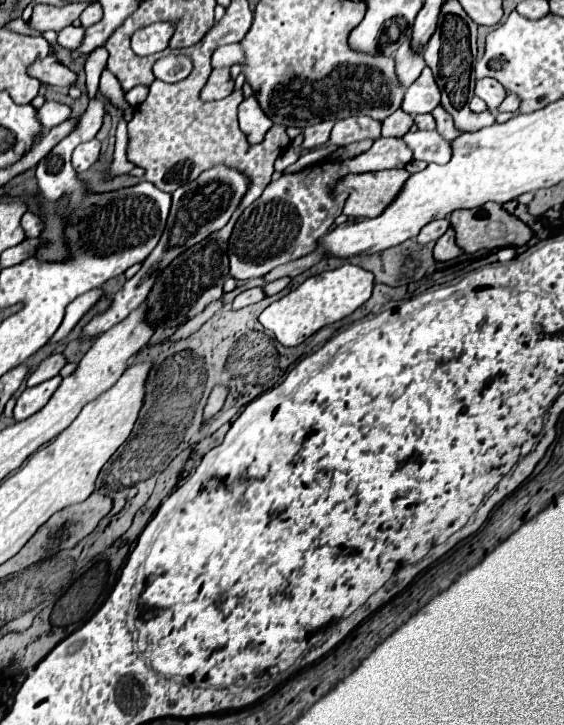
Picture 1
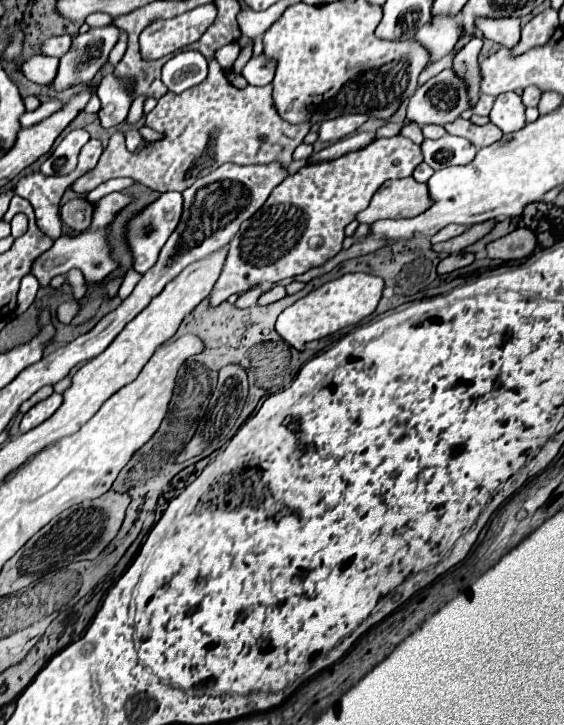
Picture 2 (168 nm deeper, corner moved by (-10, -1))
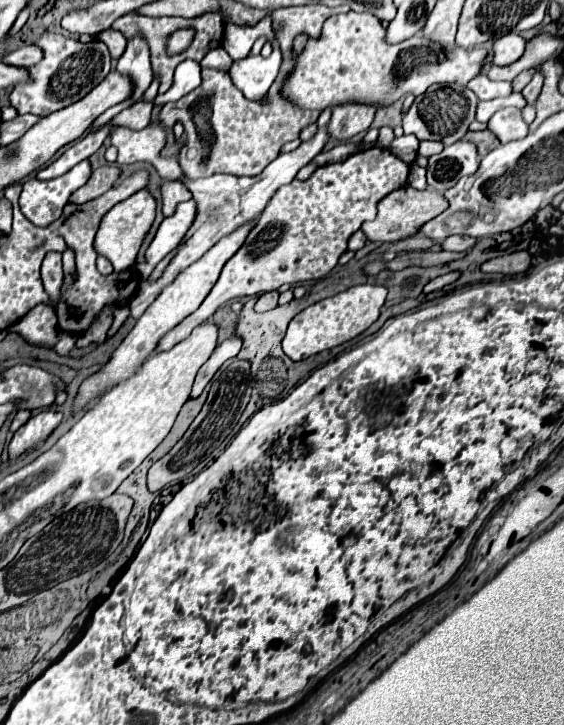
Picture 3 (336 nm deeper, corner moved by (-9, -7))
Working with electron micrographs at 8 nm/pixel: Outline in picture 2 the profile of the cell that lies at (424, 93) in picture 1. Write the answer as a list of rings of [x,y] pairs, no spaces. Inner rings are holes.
[[[451,69],[441,71],[437,77],[421,85],[409,101],[407,121],[423,125],[447,125],[471,109],[467,83]]]

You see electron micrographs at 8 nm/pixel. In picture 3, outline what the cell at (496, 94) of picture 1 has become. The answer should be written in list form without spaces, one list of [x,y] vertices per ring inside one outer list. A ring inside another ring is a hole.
[[[504,107],[496,111],[488,121],[488,129],[498,137],[500,143],[510,143],[528,135],[528,125],[522,119],[522,111],[516,107]]]

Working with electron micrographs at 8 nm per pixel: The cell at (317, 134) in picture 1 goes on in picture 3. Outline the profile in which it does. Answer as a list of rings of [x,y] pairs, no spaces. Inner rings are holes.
[[[340,105],[332,111],[332,119],[328,123],[330,139],[348,141],[366,131],[374,119],[374,113],[376,109],[372,105]]]

